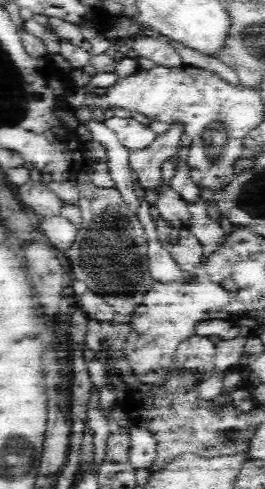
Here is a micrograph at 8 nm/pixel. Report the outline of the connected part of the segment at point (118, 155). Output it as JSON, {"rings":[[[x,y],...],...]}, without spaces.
{"rings":[[[85,120],[83,126],[91,132],[93,140],[103,144],[107,150],[107,164],[109,164],[109,174],[115,182],[115,188],[121,190],[121,198],[125,200],[127,208],[139,218],[141,210],[141,200],[135,194],[135,182],[131,180],[131,162],[129,162],[129,150],[119,142],[119,136],[109,130],[105,124],[97,124],[95,120]]]}

